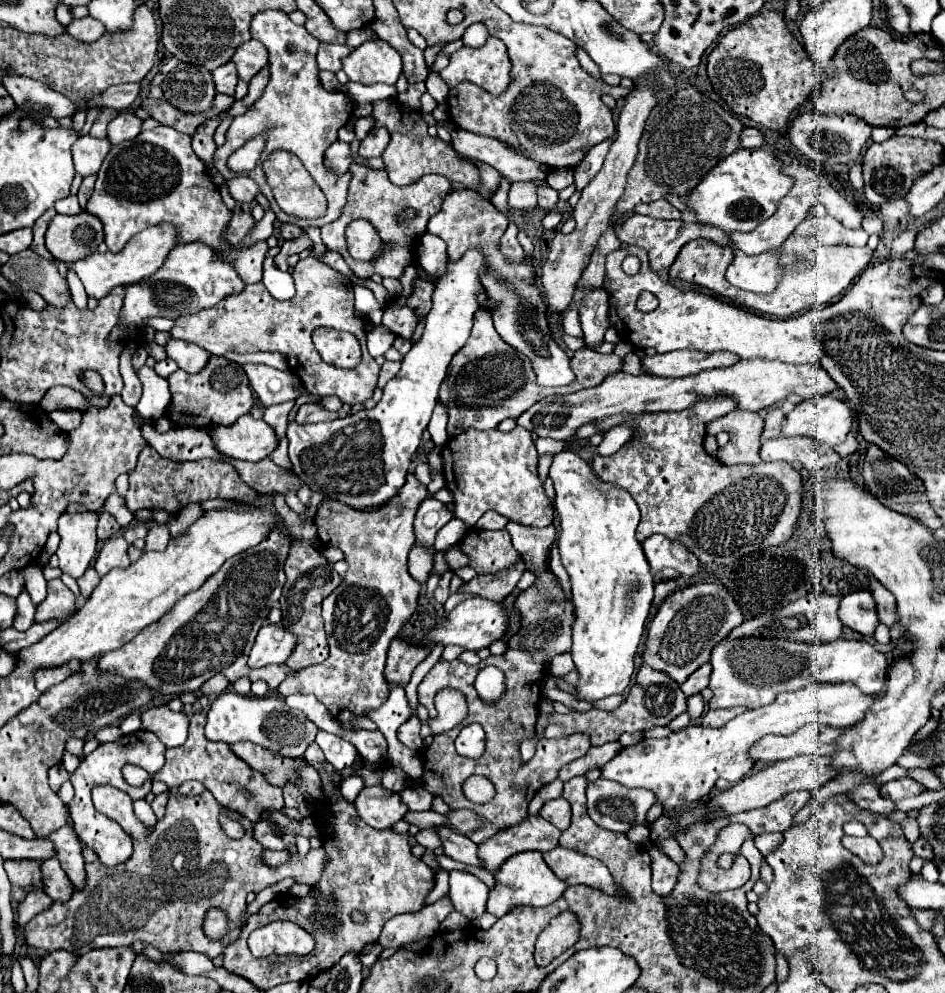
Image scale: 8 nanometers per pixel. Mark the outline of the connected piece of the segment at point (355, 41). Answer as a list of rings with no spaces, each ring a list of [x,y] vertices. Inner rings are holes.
[[[371,27],[351,30],[346,34],[346,45],[351,48],[356,48],[367,41],[372,33],[373,29]]]

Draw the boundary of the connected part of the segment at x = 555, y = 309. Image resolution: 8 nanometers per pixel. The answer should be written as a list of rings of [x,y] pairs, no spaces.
[[[643,85],[627,97],[625,107],[623,107],[619,121],[617,121],[617,135],[615,135],[615,141],[613,141],[607,157],[605,157],[605,163],[603,163],[601,171],[595,175],[595,179],[581,191],[581,199],[573,209],[573,219],[577,221],[575,231],[569,235],[559,233],[551,241],[549,255],[547,255],[547,259],[539,271],[539,285],[543,289],[549,313],[561,313],[571,303],[573,293],[575,293],[575,283],[579,281],[583,269],[587,267],[591,253],[597,247],[597,239],[607,229],[607,223],[609,223],[609,217],[615,209],[617,199],[623,195],[623,189],[627,183],[627,173],[631,169],[631,163],[635,163],[637,143],[641,139],[645,121],[647,121],[651,109],[657,105],[657,101],[659,101],[659,95],[651,85]]]

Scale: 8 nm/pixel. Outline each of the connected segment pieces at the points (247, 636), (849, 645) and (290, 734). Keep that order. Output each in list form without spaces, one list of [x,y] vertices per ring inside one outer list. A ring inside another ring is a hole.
[[[271,531],[267,539],[263,539],[259,545],[251,547],[243,555],[235,555],[223,563],[223,567],[203,583],[193,593],[187,593],[183,599],[179,599],[169,613],[165,613],[159,621],[153,625],[147,625],[143,631],[139,631],[131,641],[127,641],[123,647],[109,651],[99,659],[99,669],[115,671],[127,679],[139,679],[147,683],[157,693],[185,693],[185,691],[197,691],[207,679],[211,679],[215,673],[223,673],[231,683],[239,677],[249,677],[251,681],[265,679],[271,689],[277,689],[293,671],[285,665],[271,665],[263,669],[249,671],[247,667],[247,655],[251,651],[251,645],[257,637],[257,631],[265,623],[269,611],[281,597],[281,589],[285,585],[285,573],[283,563],[289,553],[291,539],[283,531]]]
[[[741,637],[725,639],[711,651],[711,709],[727,709],[743,705],[747,709],[763,707],[775,701],[781,691],[797,691],[815,681],[851,681],[863,693],[875,695],[887,681],[891,655],[877,651],[869,641],[835,639],[827,643],[797,643],[789,639]]]
[[[233,691],[221,693],[215,697],[209,713],[205,735],[211,741],[223,743],[237,743],[237,741],[251,741],[255,745],[265,747],[271,753],[281,757],[303,757],[309,743],[315,741],[317,725],[303,715],[299,709],[289,709],[281,697],[267,695],[267,697],[247,697]]]

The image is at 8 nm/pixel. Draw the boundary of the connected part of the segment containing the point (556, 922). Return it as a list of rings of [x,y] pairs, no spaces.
[[[567,911],[549,921],[549,925],[539,933],[535,943],[535,963],[539,967],[549,965],[565,949],[573,947],[579,939],[579,919],[575,913]]]

